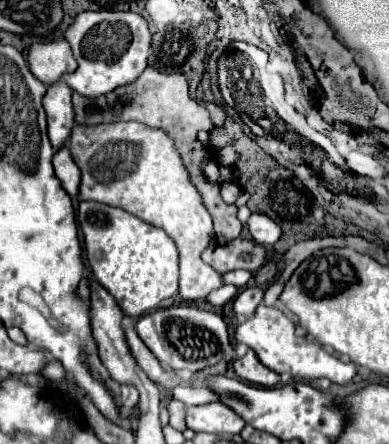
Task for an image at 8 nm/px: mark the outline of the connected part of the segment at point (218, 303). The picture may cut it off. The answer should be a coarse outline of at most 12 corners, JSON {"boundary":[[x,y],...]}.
{"boundary":[[221,286],[205,298],[209,306],[221,308],[235,296],[237,288]]}

